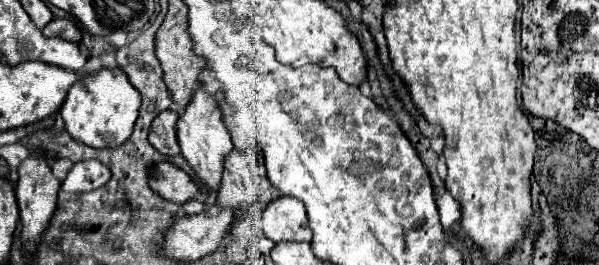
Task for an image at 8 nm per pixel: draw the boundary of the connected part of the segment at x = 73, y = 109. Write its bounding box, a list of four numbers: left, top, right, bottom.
[61,68,141,148]

